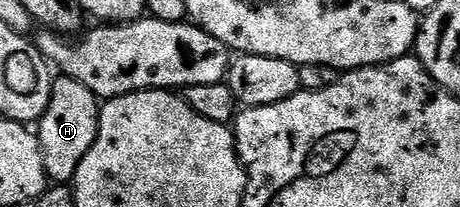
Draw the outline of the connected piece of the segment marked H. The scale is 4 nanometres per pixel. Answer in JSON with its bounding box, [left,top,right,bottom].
[36,77,100,185]

